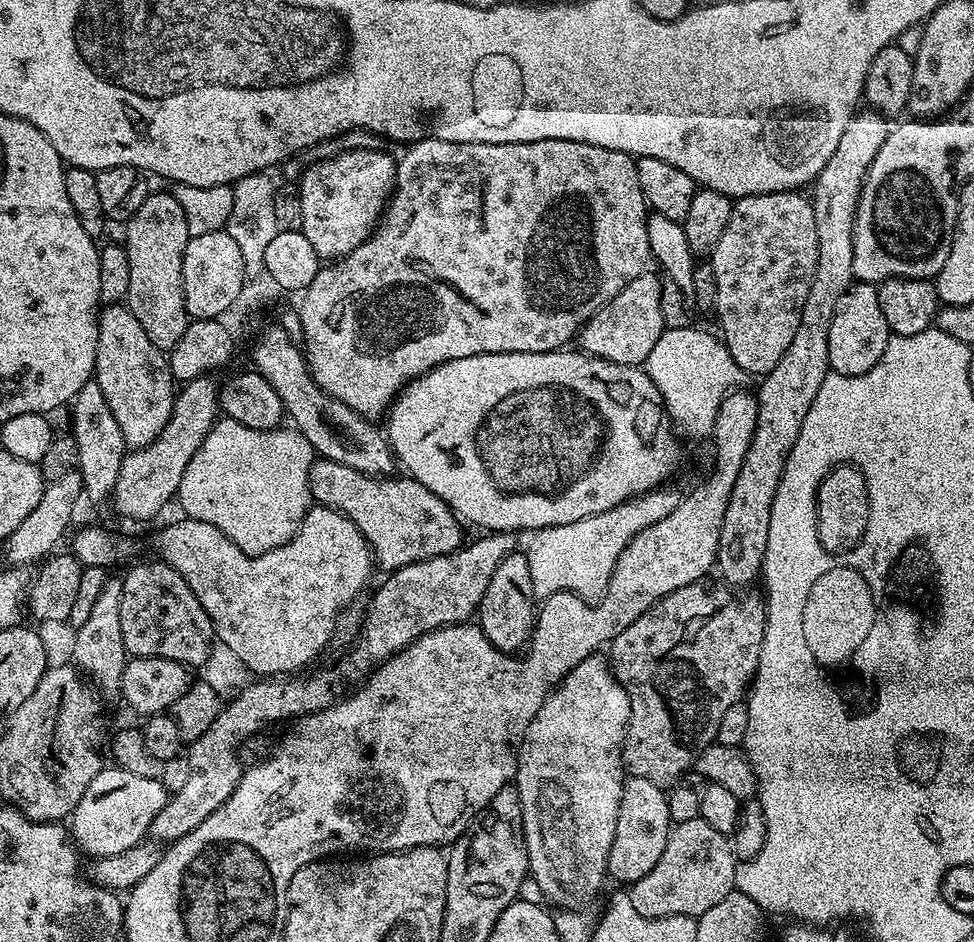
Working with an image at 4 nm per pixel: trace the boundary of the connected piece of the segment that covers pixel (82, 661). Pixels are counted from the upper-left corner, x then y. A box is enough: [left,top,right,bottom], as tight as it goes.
[70,575,126,697]

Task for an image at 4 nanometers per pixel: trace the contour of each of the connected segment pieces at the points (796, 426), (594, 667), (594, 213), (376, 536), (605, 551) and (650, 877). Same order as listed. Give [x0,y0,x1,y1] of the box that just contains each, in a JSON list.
[[715,110,889,590],[514,655,630,910],[299,140,650,422],[310,458,465,570],[526,486,681,602],[628,817,738,919]]

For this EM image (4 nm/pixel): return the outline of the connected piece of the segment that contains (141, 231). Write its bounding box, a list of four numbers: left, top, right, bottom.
[122,191,190,350]

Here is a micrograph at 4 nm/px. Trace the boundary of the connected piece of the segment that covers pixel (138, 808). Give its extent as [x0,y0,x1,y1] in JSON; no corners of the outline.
[70,766,169,857]

